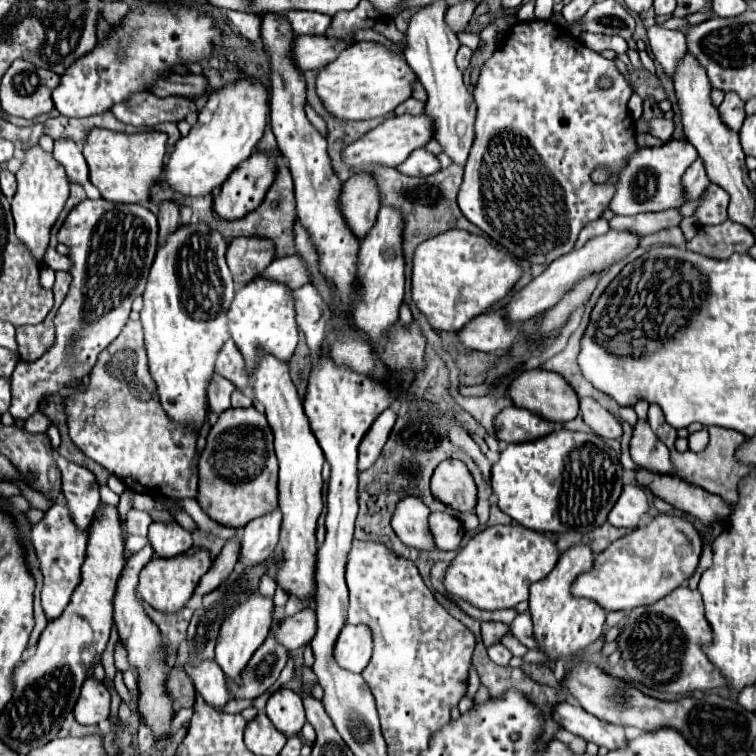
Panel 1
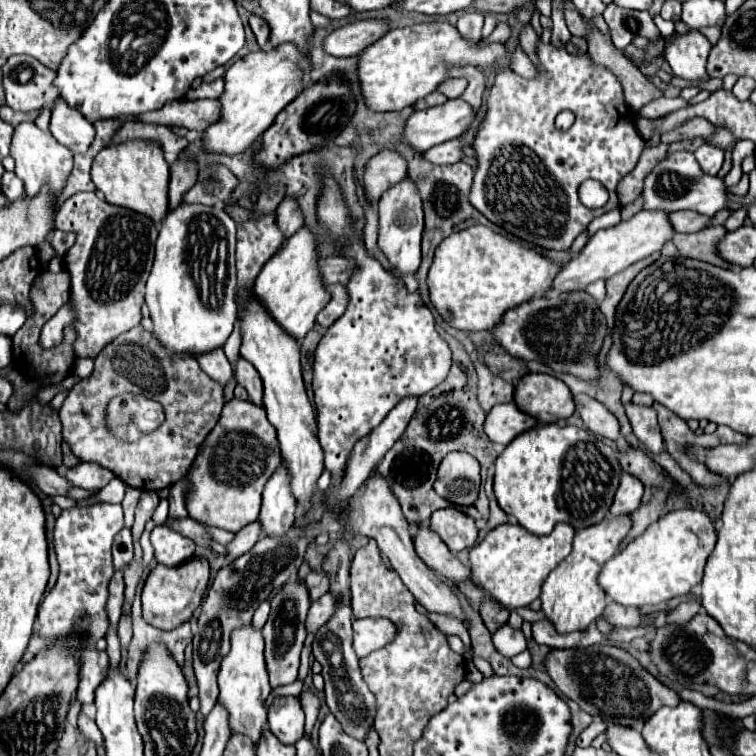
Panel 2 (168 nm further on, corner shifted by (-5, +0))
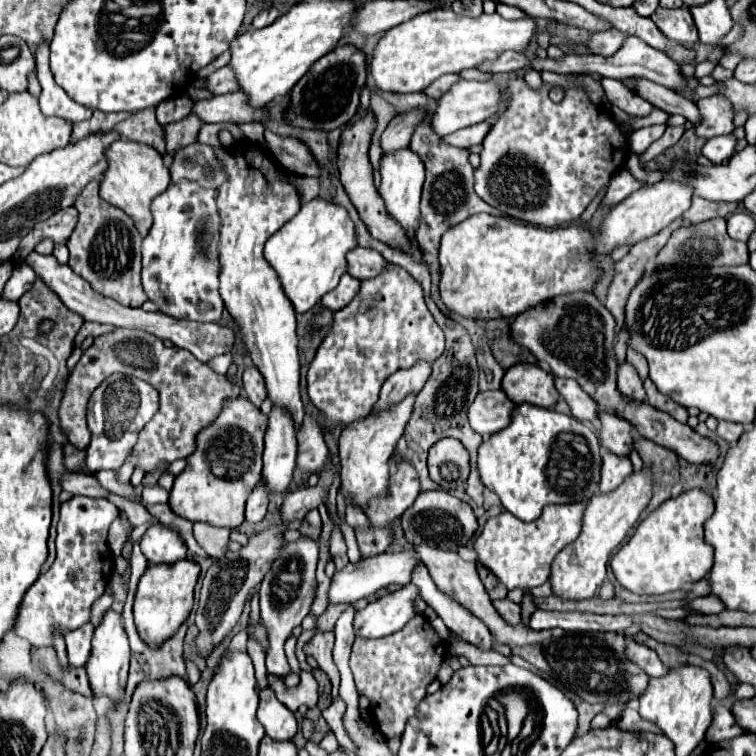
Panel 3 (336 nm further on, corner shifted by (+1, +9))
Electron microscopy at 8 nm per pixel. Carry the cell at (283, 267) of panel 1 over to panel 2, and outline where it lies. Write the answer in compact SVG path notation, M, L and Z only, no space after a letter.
M330 256L318 260L318 272L322 278L322 284L346 284L350 278L352 266L342 256Z

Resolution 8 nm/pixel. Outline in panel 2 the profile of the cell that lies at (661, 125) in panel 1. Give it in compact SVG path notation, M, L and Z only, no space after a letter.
M690 118L686 120L682 126L678 126L676 130L670 130L666 134L662 134L662 142L664 144L672 144L684 138L710 138L710 134L714 132L714 124L706 122L706 118Z

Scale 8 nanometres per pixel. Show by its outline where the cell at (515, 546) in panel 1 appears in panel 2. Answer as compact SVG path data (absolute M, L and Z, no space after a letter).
M500 524L470 550L472 582L510 610L528 606L538 598L546 576L570 554L572 538L574 528L568 524L558 524L548 536L526 532L520 524Z

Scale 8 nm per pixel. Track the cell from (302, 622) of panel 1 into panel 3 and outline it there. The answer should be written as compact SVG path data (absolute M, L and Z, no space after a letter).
M406 547L404 551L398 551L398 553L382 553L382 555L374 555L368 559L360 559L356 565L348 563L342 571L338 571L332 577L332 585L328 591L330 603L332 605L344 603L344 601L356 603L358 599L368 597L368 595L372 595L372 593L376 593L388 585L408 585L410 577L412 577L412 569L418 563L420 563L420 557L412 547Z

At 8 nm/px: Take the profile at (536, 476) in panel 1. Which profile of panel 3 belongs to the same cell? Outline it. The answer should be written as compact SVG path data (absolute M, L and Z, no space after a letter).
M530 403L516 405L510 425L504 427L500 433L490 435L490 439L482 441L478 449L478 473L484 487L494 491L500 497L504 509L522 521L536 521L542 513L542 507L550 503L590 501L590 497L598 491L600 465L602 455L598 437L586 425L570 415L558 413L554 409L534 407Z

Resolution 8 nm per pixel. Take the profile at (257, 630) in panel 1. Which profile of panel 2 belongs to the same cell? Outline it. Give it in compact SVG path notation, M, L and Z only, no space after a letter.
M252 624L242 626L232 632L230 636L230 652L224 656L220 672L218 672L218 684L220 684L220 696L218 702L224 704L230 712L230 730L242 732L252 738L252 742L258 742L262 728L266 724L266 710L264 700L270 694L268 686L268 674L264 664L264 642L262 632L256 630Z

